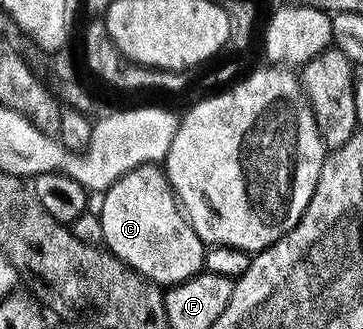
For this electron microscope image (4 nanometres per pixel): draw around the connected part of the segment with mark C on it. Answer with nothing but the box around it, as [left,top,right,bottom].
[98,165,206,288]

